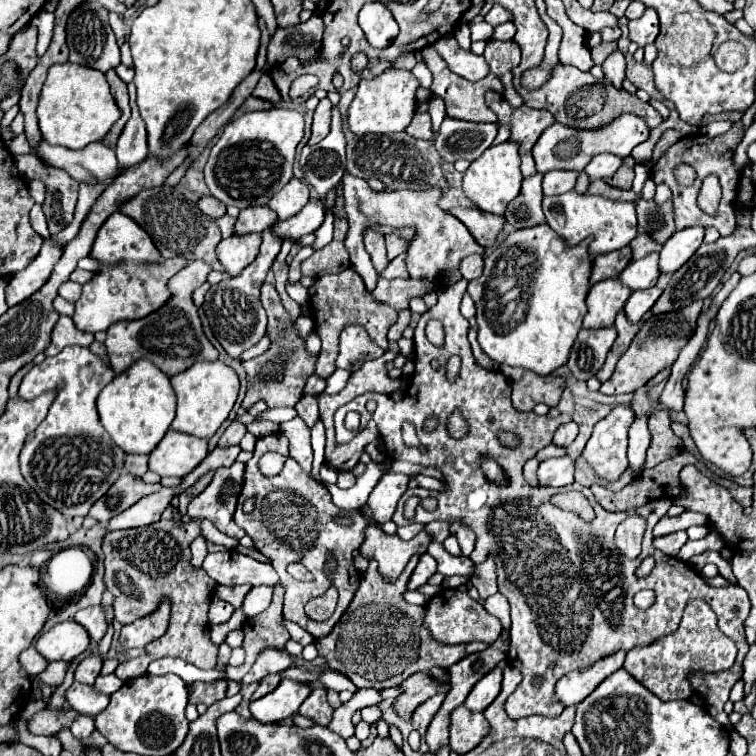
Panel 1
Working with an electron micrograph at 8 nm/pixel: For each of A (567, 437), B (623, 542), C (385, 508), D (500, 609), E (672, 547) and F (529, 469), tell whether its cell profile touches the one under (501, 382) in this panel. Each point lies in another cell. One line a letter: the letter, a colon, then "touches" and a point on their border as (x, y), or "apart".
A: touches (557, 427)
B: touches (641, 543)
C: touches (397, 504)
D: touches (510, 607)
E: touches (660, 550)
F: touches (523, 475)

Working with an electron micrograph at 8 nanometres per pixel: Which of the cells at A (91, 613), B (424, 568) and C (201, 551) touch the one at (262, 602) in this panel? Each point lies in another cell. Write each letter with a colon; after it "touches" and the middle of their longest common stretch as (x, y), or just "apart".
A: apart
B: apart
C: apart

